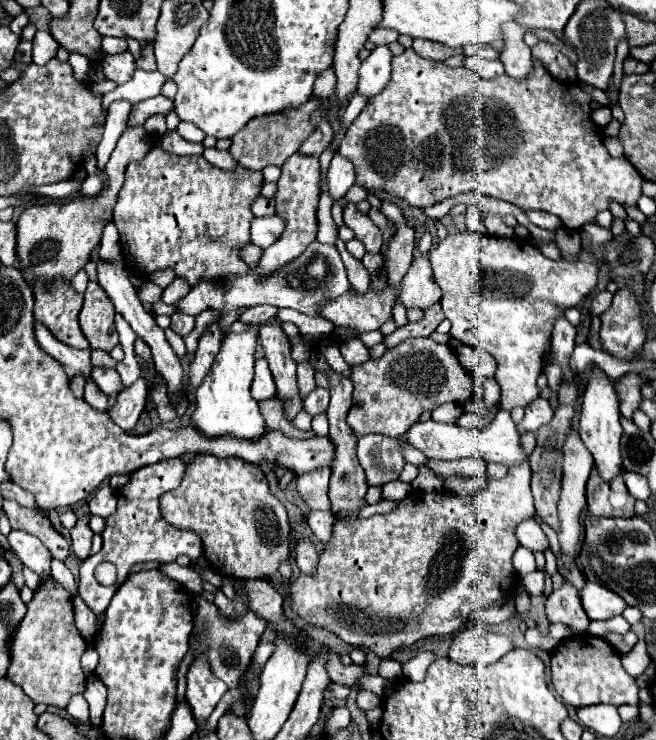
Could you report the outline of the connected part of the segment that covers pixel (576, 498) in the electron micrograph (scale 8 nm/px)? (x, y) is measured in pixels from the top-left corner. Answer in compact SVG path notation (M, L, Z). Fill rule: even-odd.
M570 429L566 435L566 443L564 443L564 477L562 477L562 495L560 495L560 503L558 503L558 511L560 511L560 543L562 543L562 561L568 559L576 559L578 553L578 543L582 541L582 525L580 525L580 511L584 511L586 507L586 481L588 475L592 471L592 455L588 455L588 449L584 447L584 443L580 443L578 439L578 431Z

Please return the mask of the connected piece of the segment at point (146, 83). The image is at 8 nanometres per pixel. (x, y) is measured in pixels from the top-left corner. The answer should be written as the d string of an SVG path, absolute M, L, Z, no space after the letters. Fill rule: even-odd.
M136 69L134 77L130 81L124 83L124 85L118 85L114 91L106 93L102 97L102 106L104 113L108 111L110 103L116 101L116 99L126 99L130 103L138 103L152 97L155 97L161 93L161 89L166 79L159 71L144 71L142 69Z

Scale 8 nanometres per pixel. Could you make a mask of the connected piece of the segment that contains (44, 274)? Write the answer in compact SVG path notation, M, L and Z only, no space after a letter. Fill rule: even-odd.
M128 127L118 139L118 145L110 155L110 161L106 163L108 183L102 187L98 195L94 197L78 195L66 203L32 205L20 215L16 223L18 227L18 251L16 253L22 263L22 273L26 279L28 279L28 273L40 279L46 279L44 283L52 283L54 277L72 279L72 275L76 275L76 271L82 269L90 261L92 251L100 245L104 225L112 221L112 209L116 205L118 191L124 183L124 171L128 163L144 157L148 149L150 149L150 141L146 137L146 143L144 143L144 129Z

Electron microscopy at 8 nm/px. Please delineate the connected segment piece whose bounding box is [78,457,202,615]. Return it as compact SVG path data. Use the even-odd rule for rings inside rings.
M180 457L162 459L154 465L144 465L136 471L132 471L128 483L118 489L118 507L110 517L106 517L106 527L102 531L104 547L100 553L90 555L80 565L78 595L84 599L84 603L96 615L102 615L106 611L112 595L116 593L120 583L124 583L124 579L130 575L130 569L136 563L146 563L146 561L170 563L170 561L176 561L178 555L188 555L192 561L196 561L200 557L200 551L202 551L200 535L190 529L178 529L178 527L170 525L160 513L160 495L164 495L166 491L176 489L180 485L180 481L184 479L186 467L188 467L188 463L184 463ZM102 561L110 561L118 569L118 581L112 587L100 585L94 577L94 569Z

